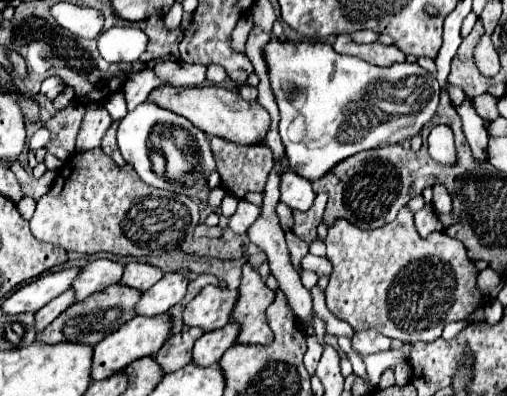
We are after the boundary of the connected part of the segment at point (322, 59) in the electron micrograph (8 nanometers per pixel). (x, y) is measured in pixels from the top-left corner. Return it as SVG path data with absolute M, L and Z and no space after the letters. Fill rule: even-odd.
M270 41L264 47L264 55L280 107L280 137L288 163L310 181L322 177L350 155L396 145L420 135L438 109L440 85L436 77L422 69L414 71L406 61L378 67L358 57L340 55L332 45L320 41ZM374 101L400 101L400 115L380 111Z

